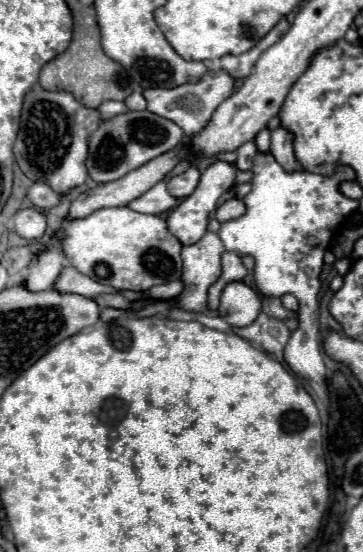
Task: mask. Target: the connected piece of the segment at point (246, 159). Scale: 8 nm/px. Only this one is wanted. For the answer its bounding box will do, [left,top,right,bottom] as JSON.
[236,140,258,170]

